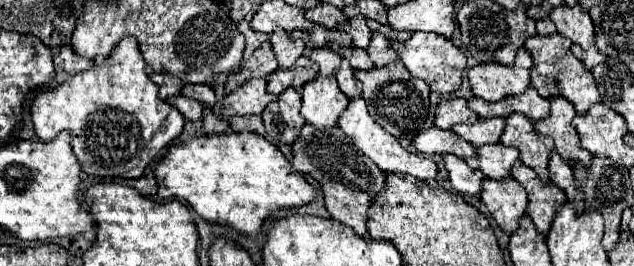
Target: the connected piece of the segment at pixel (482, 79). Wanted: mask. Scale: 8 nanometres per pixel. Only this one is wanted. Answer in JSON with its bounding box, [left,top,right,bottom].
[467,48,531,102]

